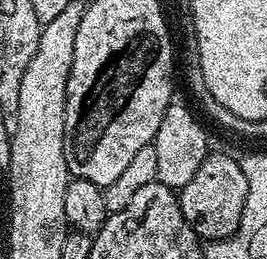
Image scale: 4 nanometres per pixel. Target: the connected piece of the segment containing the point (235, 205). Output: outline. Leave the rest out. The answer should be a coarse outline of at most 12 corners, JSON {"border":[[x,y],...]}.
{"border":[[209,152],[178,190],[196,236],[225,241],[246,207],[237,158]]}

